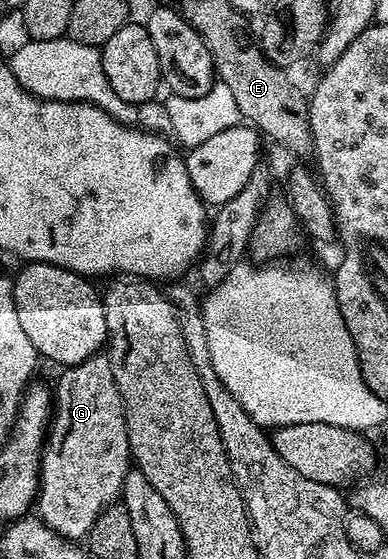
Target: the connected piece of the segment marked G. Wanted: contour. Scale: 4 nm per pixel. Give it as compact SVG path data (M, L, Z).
M96 354L85 362L62 369L59 385L53 388L53 415L43 446L43 460L39 464L39 494L37 515L59 536L72 542L90 537L91 527L111 504L120 499L123 483L132 463L125 410L117 382L113 378L110 355Z

